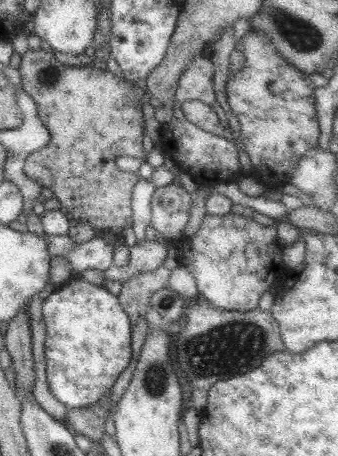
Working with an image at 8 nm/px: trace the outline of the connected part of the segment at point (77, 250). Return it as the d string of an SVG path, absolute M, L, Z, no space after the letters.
M64 233L58 236L42 236L51 256L61 256L70 264L71 270L82 272L86 269L105 271L113 264L113 248L106 239L92 237L86 242L73 242Z

